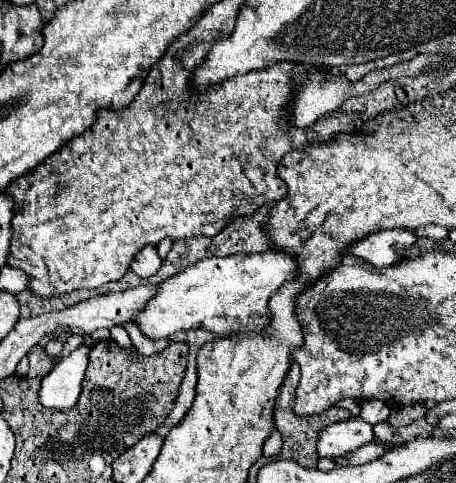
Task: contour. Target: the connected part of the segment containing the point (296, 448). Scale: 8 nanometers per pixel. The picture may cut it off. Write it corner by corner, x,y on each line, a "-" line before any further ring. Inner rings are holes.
291,363
289,371
287,371
287,377
283,379
283,385
279,389
279,397
275,401
275,411
273,411
273,417
275,417
275,427
281,431
283,435
283,449
281,453
277,455
277,459
293,459
297,461
299,465
303,467
317,467
317,461
319,461
319,453
317,453
317,439
319,439
319,433
327,427
327,425
333,425
337,421
347,421
351,419
351,413
347,409
341,409
341,407
335,407
335,409
327,409
327,413
321,413
321,417
311,417
307,421
299,421
299,417
291,415
291,401
295,397
295,385
299,383
299,365

